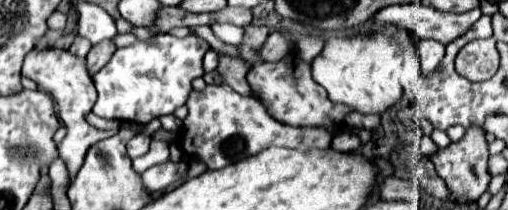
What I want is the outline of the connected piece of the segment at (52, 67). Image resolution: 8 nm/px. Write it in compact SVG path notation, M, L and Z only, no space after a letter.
M51 48L51 50L43 50L43 52L31 50L23 62L23 76L37 82L37 86L41 90L45 90L47 94L53 96L53 102L57 108L57 118L67 128L67 134L57 144L57 150L59 150L59 156L67 164L69 176L73 178L77 174L77 170L81 168L85 152L89 150L89 146L93 146L95 142L113 134L113 132L101 132L87 122L87 114L91 112L91 108L97 100L97 90L95 90L93 78L89 76L89 72L85 68L85 60L77 58L77 56L73 56L61 48Z

